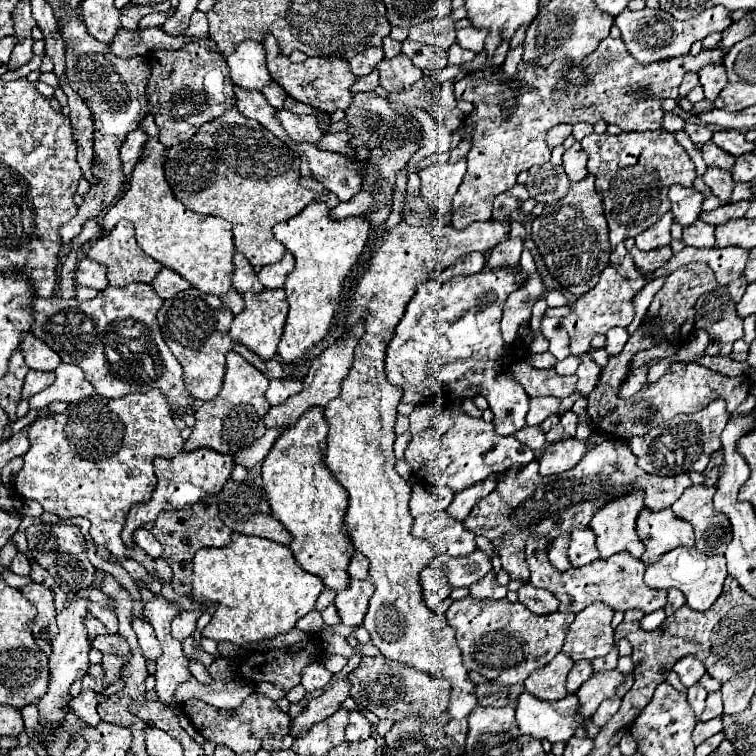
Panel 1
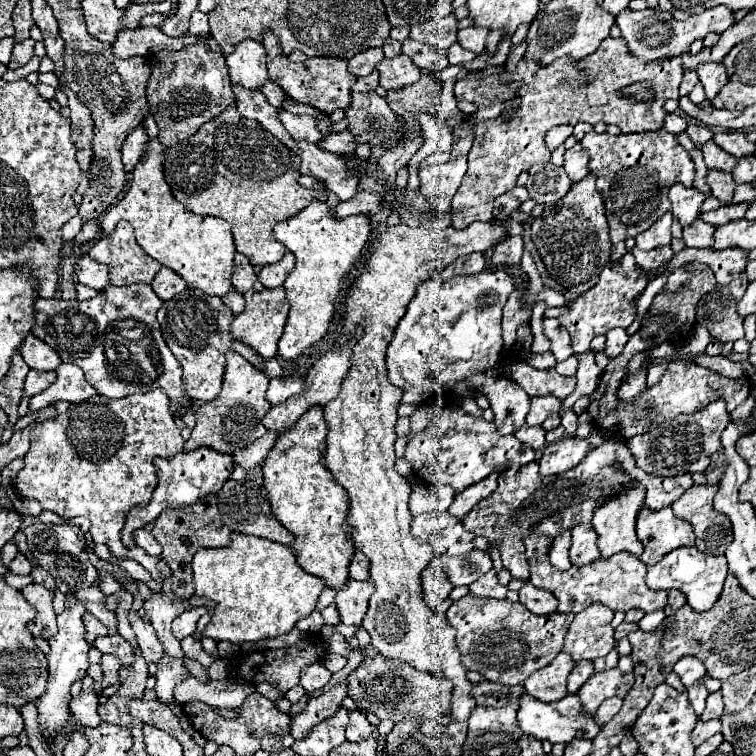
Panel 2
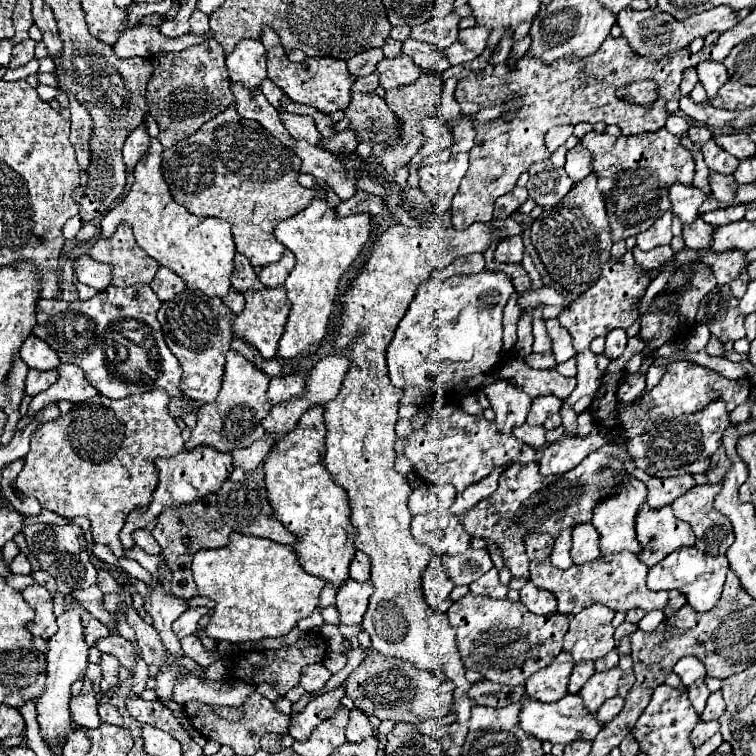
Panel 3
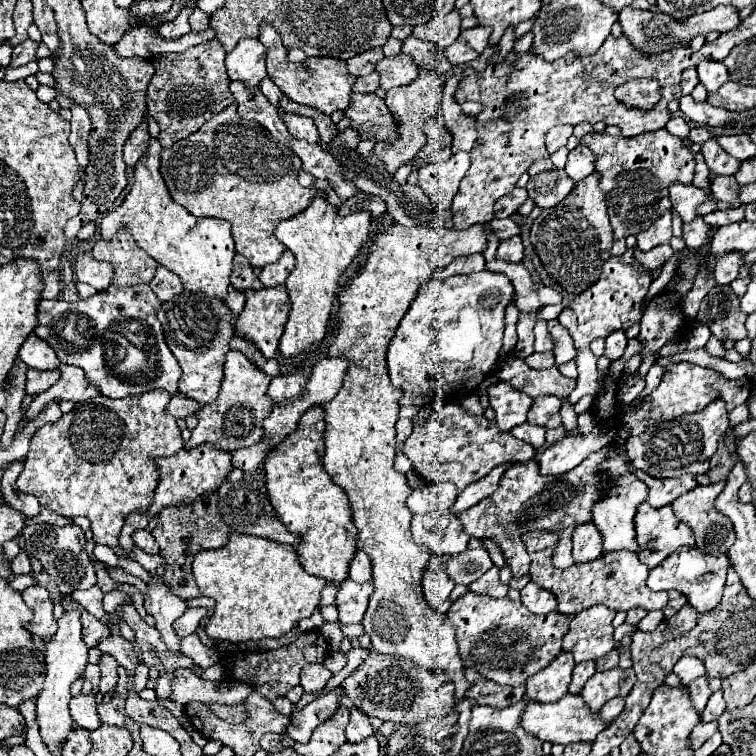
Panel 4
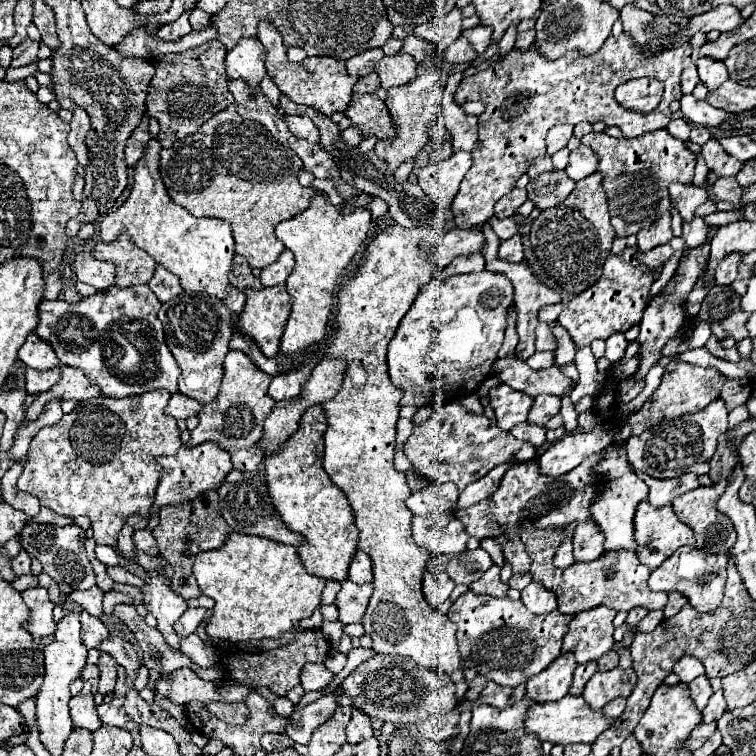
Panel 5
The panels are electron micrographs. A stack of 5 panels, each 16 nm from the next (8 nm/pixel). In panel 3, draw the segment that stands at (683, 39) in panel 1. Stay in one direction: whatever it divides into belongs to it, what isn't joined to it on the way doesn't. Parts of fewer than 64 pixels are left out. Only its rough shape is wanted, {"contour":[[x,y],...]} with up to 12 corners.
{"contour":[[716,6],[680,22],[660,10],[624,8],[618,26],[644,60],[688,50],[694,38],[736,20]]}

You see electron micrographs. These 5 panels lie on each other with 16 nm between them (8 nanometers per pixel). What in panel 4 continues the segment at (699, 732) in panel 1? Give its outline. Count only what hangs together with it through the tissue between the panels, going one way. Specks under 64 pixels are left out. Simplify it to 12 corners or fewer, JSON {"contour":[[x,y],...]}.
{"contour":[[700,722],[692,734],[692,748],[700,748],[714,732],[718,722]]}

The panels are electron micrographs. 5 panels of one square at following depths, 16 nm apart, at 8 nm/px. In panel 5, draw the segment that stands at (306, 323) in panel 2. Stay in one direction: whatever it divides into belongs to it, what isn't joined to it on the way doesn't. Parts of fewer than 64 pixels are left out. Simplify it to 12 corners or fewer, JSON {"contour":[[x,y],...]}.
{"contour":[[326,196],[276,226],[296,256],[284,356],[324,338],[338,276],[368,240],[358,196],[340,214]]}

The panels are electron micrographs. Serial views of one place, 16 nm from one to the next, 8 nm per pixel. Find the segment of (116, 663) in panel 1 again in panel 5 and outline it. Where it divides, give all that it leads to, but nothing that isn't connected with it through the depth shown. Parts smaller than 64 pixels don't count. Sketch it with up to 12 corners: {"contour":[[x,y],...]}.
{"contour":[[102,652],[98,692],[108,694],[116,686],[116,660]]}

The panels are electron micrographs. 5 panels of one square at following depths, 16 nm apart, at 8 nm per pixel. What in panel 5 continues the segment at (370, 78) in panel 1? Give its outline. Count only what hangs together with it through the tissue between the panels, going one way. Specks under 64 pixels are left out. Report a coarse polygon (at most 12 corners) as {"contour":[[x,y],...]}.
{"contour":[[376,72],[358,78],[354,92],[372,94],[380,86]]}

